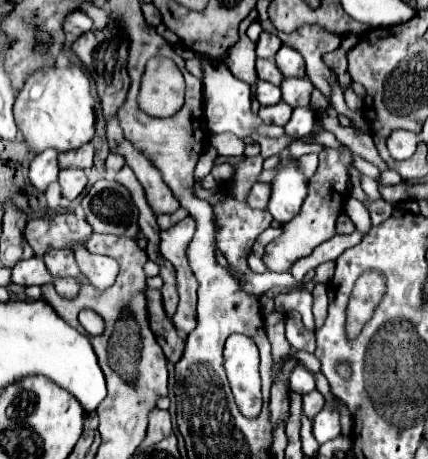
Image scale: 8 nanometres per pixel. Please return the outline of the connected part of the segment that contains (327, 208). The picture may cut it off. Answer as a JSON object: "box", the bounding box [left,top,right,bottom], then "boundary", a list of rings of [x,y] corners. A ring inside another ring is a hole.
{"box":[263,149,351,273],"boundary":[[[323,149],[319,153],[319,169],[309,179],[309,193],[307,193],[307,197],[301,205],[299,215],[293,217],[289,223],[285,223],[281,237],[277,237],[275,241],[271,241],[265,247],[263,261],[269,267],[269,271],[279,271],[279,273],[289,271],[291,265],[297,259],[311,255],[311,251],[317,245],[321,245],[323,241],[327,241],[335,235],[335,219],[339,217],[345,201],[349,199],[349,193],[347,193],[347,179],[349,179],[347,163],[351,163],[349,155],[341,155],[335,149]],[[337,183],[343,183],[343,189],[339,189]]]}

